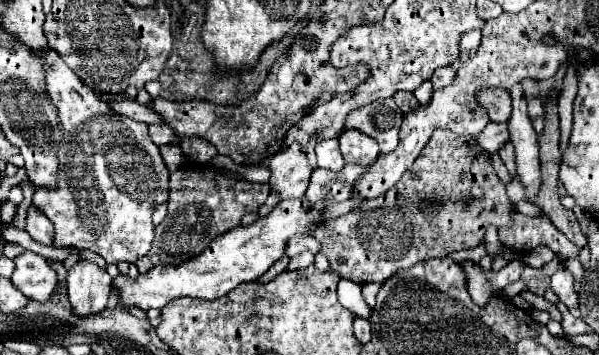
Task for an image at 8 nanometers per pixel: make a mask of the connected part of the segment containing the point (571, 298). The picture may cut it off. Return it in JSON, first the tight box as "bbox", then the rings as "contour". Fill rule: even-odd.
{"bbox":[551,269,579,317],"contour":[[[559,269],[557,275],[553,275],[551,279],[551,289],[557,293],[559,301],[563,301],[569,307],[571,315],[579,317],[579,305],[577,305],[577,293],[573,289],[573,281],[575,279],[567,269]]]}

